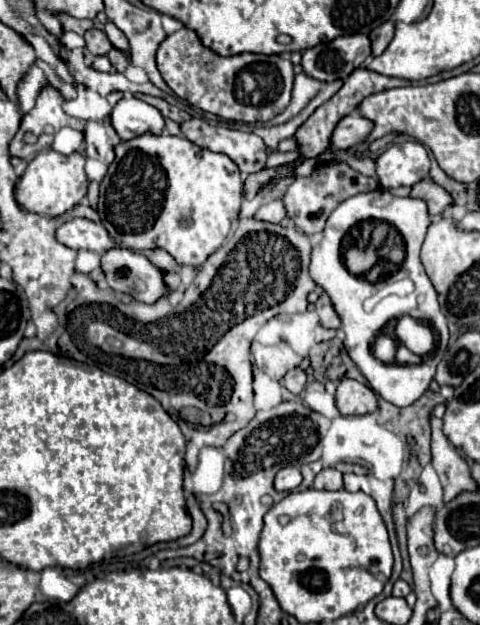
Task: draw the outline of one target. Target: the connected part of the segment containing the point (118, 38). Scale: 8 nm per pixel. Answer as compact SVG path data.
M107 20L107 24L105 24L105 34L109 36L109 40L111 40L111 44L113 44L115 48L119 48L121 52L127 52L129 42L127 42L125 34L123 34L117 26L113 26L113 22L109 22L109 20Z

